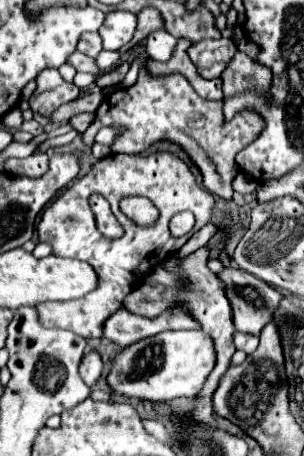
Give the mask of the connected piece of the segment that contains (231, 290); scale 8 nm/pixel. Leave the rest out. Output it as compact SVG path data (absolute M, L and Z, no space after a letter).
M224 268L218 276L226 284L236 330L258 336L260 330L272 320L272 314L284 294L238 268Z

